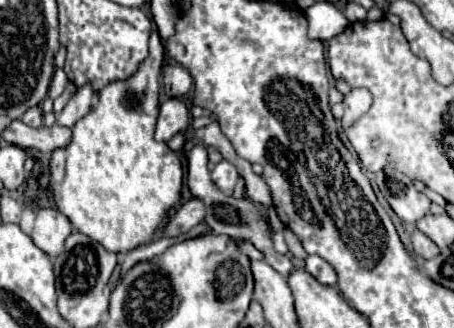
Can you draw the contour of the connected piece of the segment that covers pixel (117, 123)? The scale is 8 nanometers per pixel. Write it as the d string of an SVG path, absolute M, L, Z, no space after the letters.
M157 33L151 35L151 43L149 43L149 57L139 65L137 73L131 75L129 79L119 79L119 81L113 81L109 85L105 85L99 95L97 95L97 101L91 105L89 113L85 117L81 117L75 125L73 125L73 135L71 135L71 141L67 147L61 147L61 149L55 149L53 155L51 155L51 161L49 161L49 171L51 171L51 189L53 189L53 197L55 197L55 205L57 209L85 235L89 235L91 239L99 241L107 251L113 251L113 253L127 253L143 243L147 243L155 229L159 227L159 223L163 221L165 213L179 201L179 195L181 195L181 179L183 179L183 171L181 171L181 163L179 163L179 157L175 151L169 149L167 143L157 143L153 139L153 131L155 131L155 121L157 121L157 115L159 115L159 75L161 75L161 65L163 65L163 43L161 43L161 37Z

